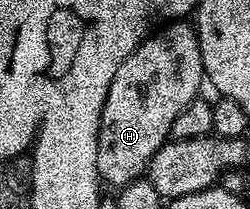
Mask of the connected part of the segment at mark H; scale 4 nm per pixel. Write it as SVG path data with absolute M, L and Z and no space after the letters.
M176 19L165 25L168 26L161 33L153 32L145 37L142 44L120 64L118 71L114 71L110 91L106 91L106 103L98 127L98 175L105 186L123 187L141 180L147 174L154 155L172 137L174 119L186 111L191 101L201 96L200 84L203 86L206 78L195 24Z

